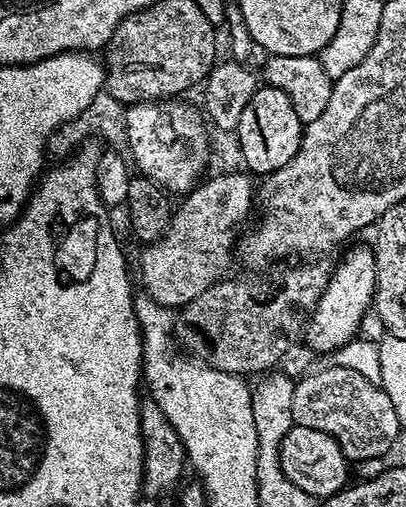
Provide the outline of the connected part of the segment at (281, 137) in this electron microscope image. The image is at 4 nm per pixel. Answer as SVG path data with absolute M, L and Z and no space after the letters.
M259 85L237 128L239 151L243 154L244 165L248 167L244 168L256 176L259 174L259 177L266 177L272 171L289 165L291 158L299 152L304 126L297 117L297 109L293 109L293 101L289 101L289 97L281 93L281 89Z

